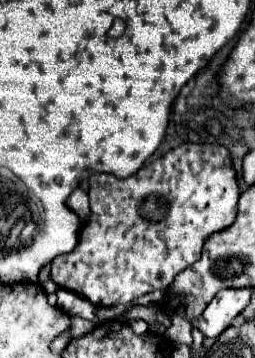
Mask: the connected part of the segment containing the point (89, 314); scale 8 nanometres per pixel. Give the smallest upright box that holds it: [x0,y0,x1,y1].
[63,300,95,322]

